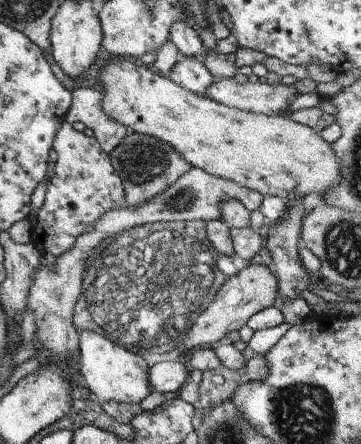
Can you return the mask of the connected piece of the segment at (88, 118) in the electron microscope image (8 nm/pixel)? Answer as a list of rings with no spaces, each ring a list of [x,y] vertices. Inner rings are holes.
[[[81,87],[71,92],[71,103],[65,112],[67,123],[83,123],[86,132],[92,135],[105,153],[114,150],[125,137],[125,127],[115,123],[101,109],[103,91],[95,87]]]

